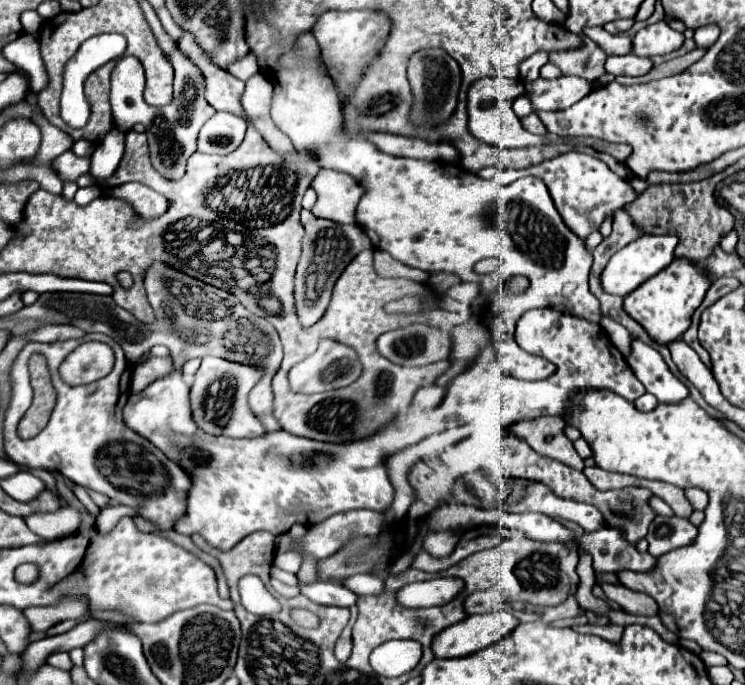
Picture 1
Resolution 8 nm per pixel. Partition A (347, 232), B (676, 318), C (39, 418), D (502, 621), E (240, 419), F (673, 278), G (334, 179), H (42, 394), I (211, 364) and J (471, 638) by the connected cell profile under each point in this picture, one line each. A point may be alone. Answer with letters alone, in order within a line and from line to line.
A
B F
C H
D J
E I
G

